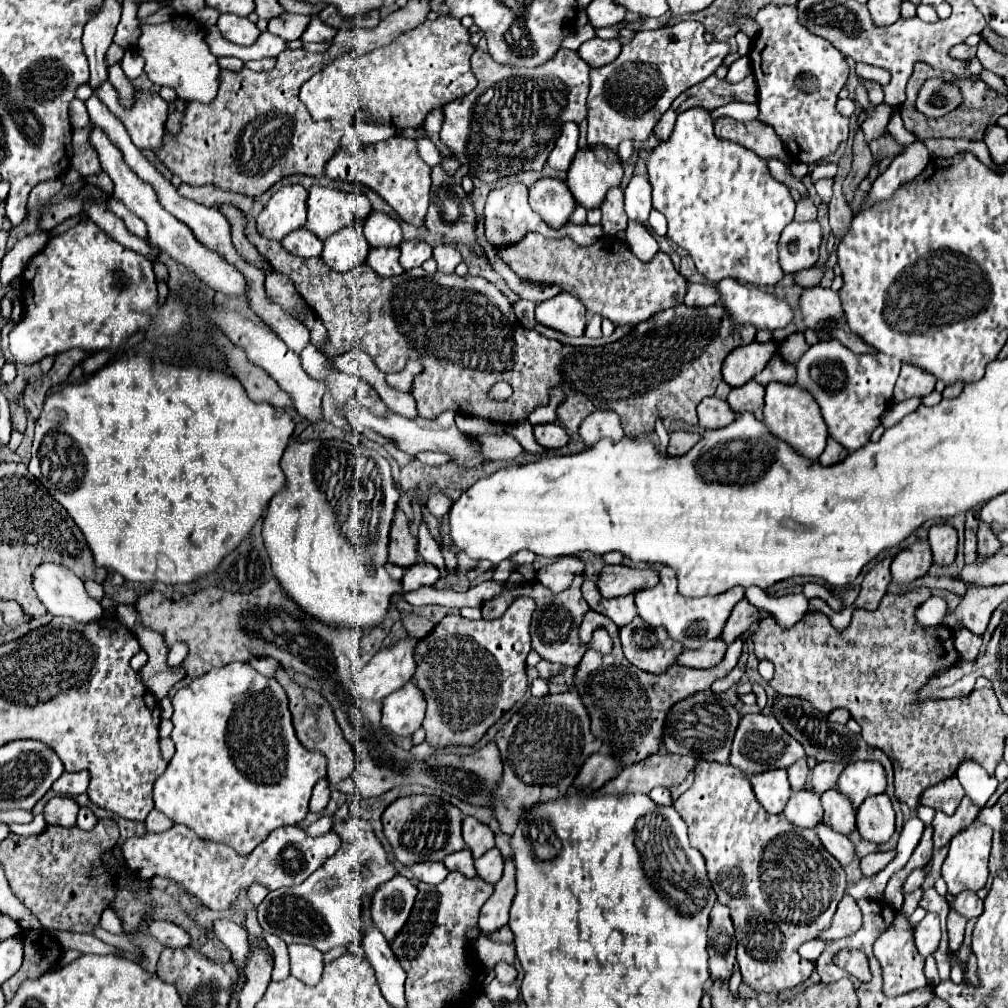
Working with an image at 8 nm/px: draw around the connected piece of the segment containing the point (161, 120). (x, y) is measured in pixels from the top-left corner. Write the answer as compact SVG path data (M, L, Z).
M109 81L99 87L97 95L99 99L103 99L103 103L107 103L109 111L125 123L125 129L139 149L155 151L163 145L169 103L159 93L137 89L131 111L127 111L127 107L119 103L119 95L115 95L115 87Z

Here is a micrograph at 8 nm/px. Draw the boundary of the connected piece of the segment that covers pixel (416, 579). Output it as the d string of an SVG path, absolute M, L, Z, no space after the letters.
M415 563L403 577L403 591L413 591L425 585L435 585L441 579L441 571L431 563Z

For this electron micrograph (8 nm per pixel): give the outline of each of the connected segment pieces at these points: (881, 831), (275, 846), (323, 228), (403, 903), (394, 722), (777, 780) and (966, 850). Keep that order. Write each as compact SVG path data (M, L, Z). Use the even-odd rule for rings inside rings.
M887 793L869 797L857 809L857 831L871 843L885 843L895 833L895 811Z
M173 825L165 833L145 833L141 837L137 835L121 845L127 867L133 873L141 875L143 879L151 879L155 875L169 877L175 883L183 885L183 889L189 893L197 895L209 909L229 909L243 891L243 885L261 883L269 891L283 885L297 885L331 855L335 855L339 847L341 837L333 829L325 835L311 837L299 825L287 825L271 831L271 835L249 855L239 855L235 849L223 843L205 841L185 825Z
M313 185L307 199L307 229L325 241L343 225L363 221L369 211L371 201L367 195Z
M395 875L395 879L389 879L383 883L383 887L379 887L379 891L375 891L371 919L387 941L393 941L393 937L405 925L415 903L415 895L417 887L403 875Z
M409 681L399 691L387 695L383 699L383 729L395 737L411 737L415 729L421 727L425 715L425 697L423 693ZM387 699L387 709L385 709Z
M773 769L773 771L763 771L757 775L751 775L751 785L755 791L757 801L761 807L769 813L783 813L789 797L791 797L791 787L787 779L785 769Z
M971 825L957 833L949 843L949 853L941 869L949 893L957 895L965 889L979 891L987 881L987 861L991 853L991 829Z

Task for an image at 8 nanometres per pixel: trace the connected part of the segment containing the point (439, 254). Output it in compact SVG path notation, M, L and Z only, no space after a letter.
M453 245L433 247L433 259L437 261L437 271L443 271L443 273L453 273L455 267L463 261L459 249L455 249Z

